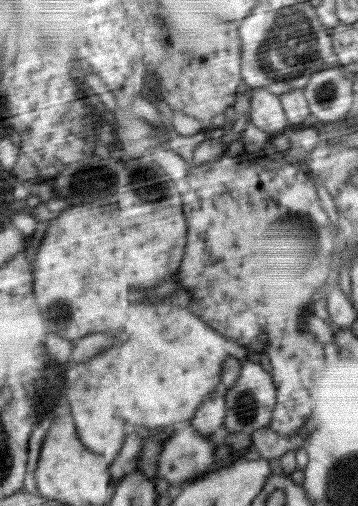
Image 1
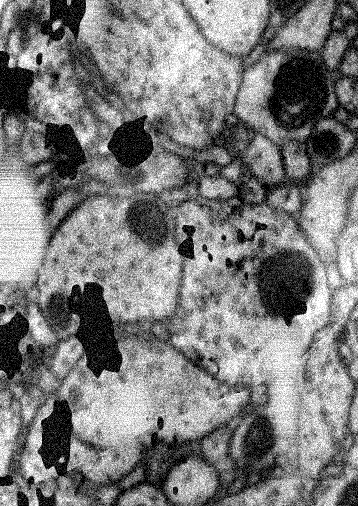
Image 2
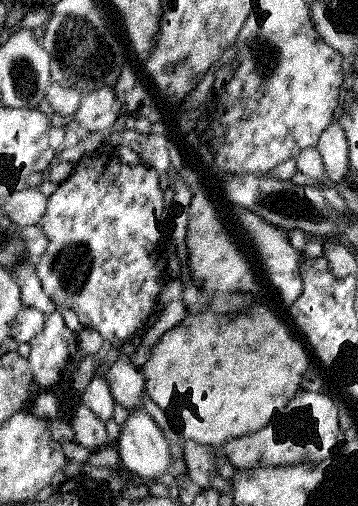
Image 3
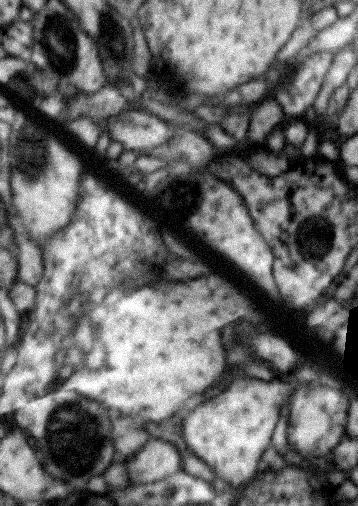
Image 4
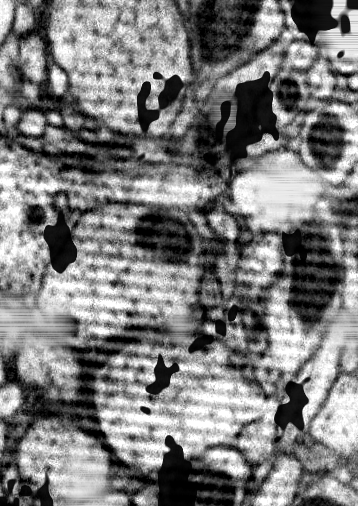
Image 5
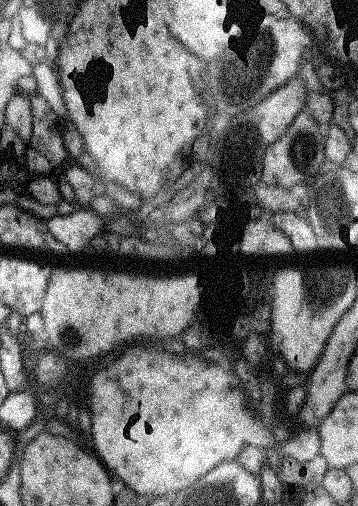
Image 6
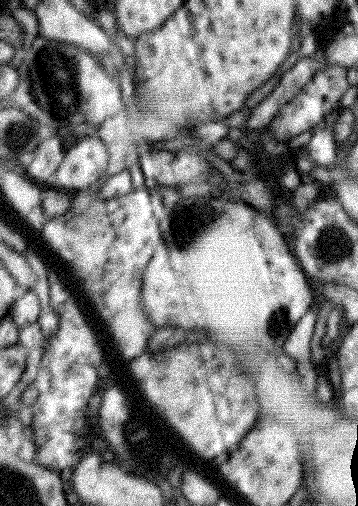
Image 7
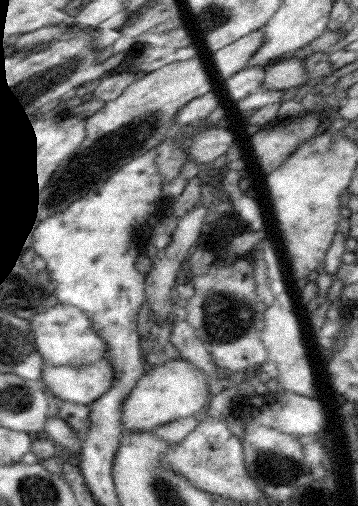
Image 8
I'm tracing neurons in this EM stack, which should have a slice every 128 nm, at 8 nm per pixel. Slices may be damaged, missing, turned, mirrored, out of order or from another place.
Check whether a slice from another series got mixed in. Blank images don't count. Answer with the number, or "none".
8

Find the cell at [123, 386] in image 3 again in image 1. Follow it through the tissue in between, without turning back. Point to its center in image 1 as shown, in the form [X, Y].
[211, 417]

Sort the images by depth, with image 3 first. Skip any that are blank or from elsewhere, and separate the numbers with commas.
3, 1, 2, 7, 4, 6, 5

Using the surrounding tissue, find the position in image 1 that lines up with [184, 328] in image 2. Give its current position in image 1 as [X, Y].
[192, 293]

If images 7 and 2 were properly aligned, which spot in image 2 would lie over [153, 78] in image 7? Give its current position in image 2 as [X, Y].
[206, 87]

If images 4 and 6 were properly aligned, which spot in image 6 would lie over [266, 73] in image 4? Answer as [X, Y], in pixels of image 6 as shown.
[88, 143]

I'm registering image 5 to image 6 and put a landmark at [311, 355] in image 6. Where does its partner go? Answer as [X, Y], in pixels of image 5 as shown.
[307, 335]

